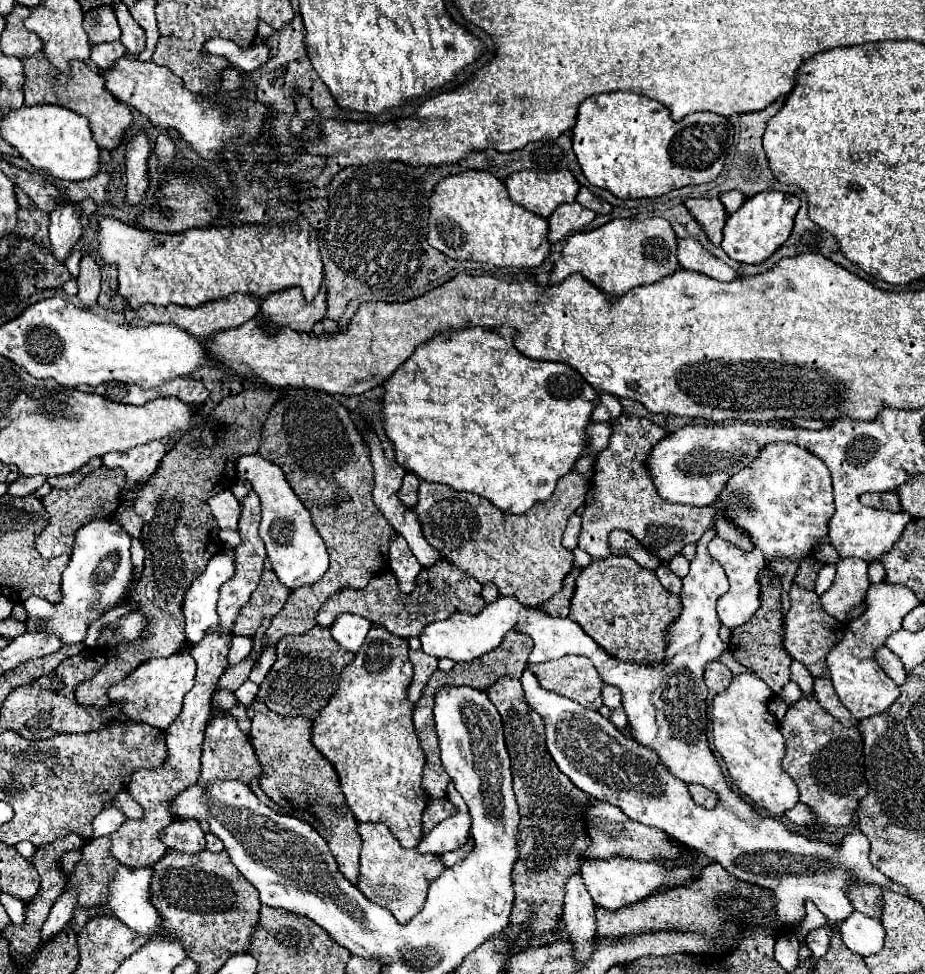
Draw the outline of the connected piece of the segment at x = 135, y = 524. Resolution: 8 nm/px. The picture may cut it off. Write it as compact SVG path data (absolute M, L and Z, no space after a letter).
M123 502L116 513L117 520L124 529L132 536L141 539L142 519L136 514L133 504Z

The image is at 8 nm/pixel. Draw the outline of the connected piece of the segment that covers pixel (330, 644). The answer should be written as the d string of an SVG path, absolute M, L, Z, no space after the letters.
M316 626L302 636L282 636L276 644L276 656L278 658L260 684L256 698L264 700L266 706L280 716L304 716L308 720L314 720L322 704L330 700L338 688L340 672L354 660L354 654L344 650L330 636L330 630L322 626Z

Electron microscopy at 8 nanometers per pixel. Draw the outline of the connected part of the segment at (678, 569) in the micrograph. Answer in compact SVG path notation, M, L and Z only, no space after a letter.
M677 554L672 560L670 560L670 570L674 572L674 574L678 574L680 578L682 576L686 576L689 572L690 561L687 560L682 554Z

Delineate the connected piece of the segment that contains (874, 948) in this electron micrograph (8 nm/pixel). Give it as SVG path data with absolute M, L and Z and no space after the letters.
M854 912L842 926L840 934L844 938L844 944L860 956L872 956L884 948L884 928L880 920L868 918L860 912Z

